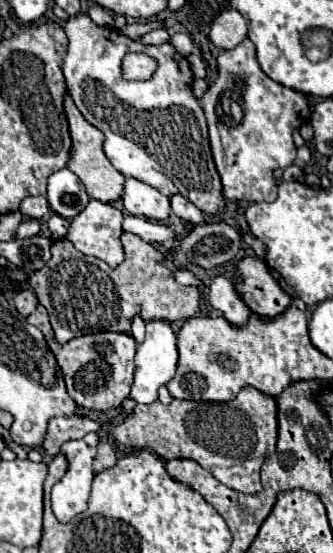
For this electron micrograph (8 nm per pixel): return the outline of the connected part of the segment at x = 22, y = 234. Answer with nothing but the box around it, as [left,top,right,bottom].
[18,219,40,239]

